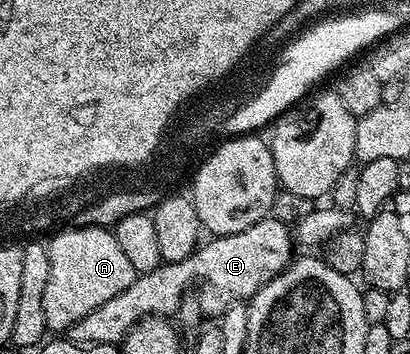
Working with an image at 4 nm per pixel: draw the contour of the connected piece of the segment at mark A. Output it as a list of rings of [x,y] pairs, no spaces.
[[[103,227],[59,230],[48,240],[47,246],[51,274],[47,276],[47,290],[43,293],[43,314],[53,333],[68,332],[79,317],[87,317],[91,309],[99,309],[99,305],[111,301],[111,297],[119,297],[139,274],[131,261],[127,261],[123,249],[119,249],[112,230]]]

